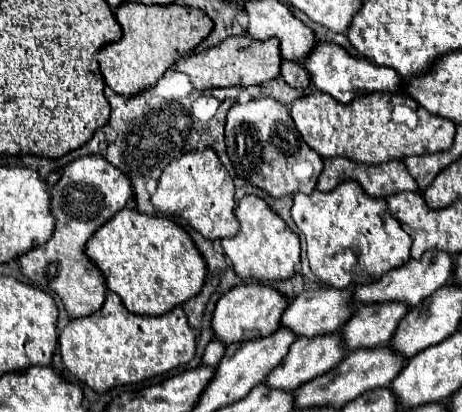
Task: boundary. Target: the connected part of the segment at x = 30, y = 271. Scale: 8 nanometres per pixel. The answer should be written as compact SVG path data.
M85 155L71 161L63 169L59 183L51 187L51 209L57 227L45 245L37 245L19 257L19 267L33 285L55 291L71 317L87 317L103 307L107 285L103 281L103 273L85 253L85 245L107 219L125 207L131 195L133 189L129 177L99 155Z

